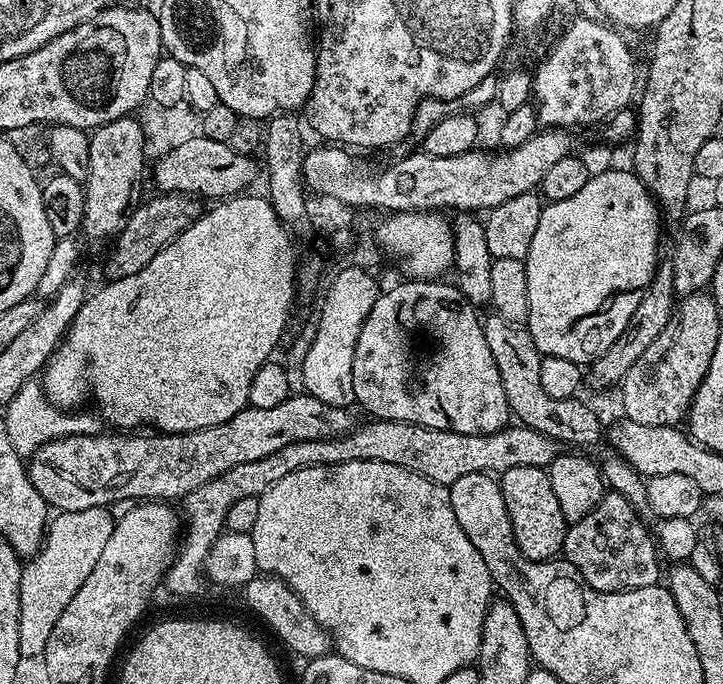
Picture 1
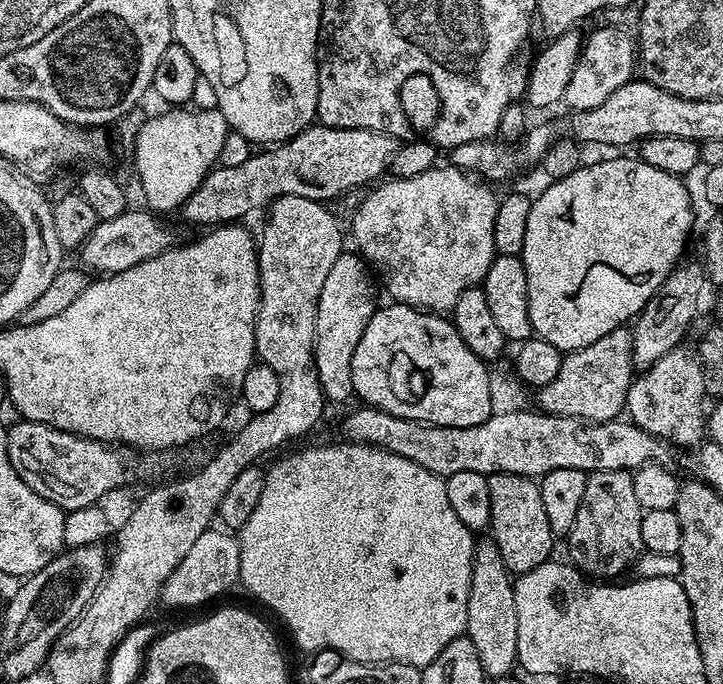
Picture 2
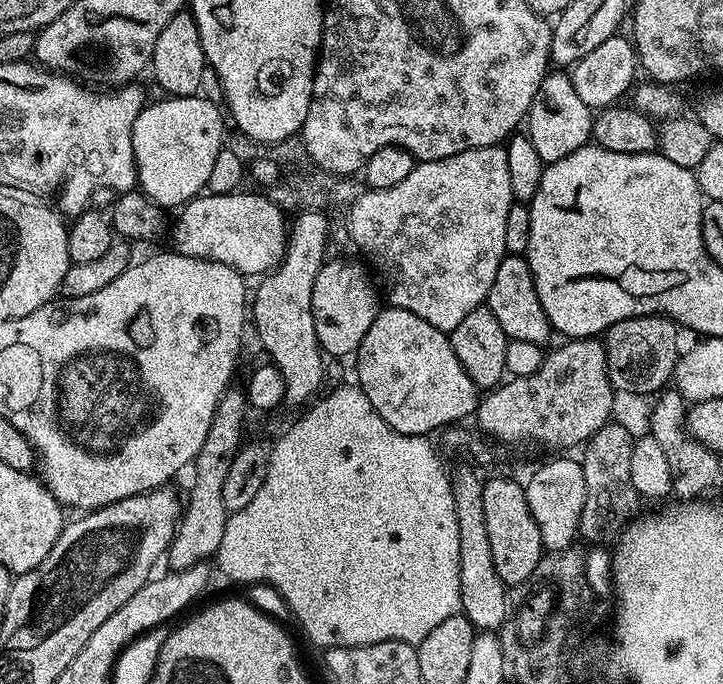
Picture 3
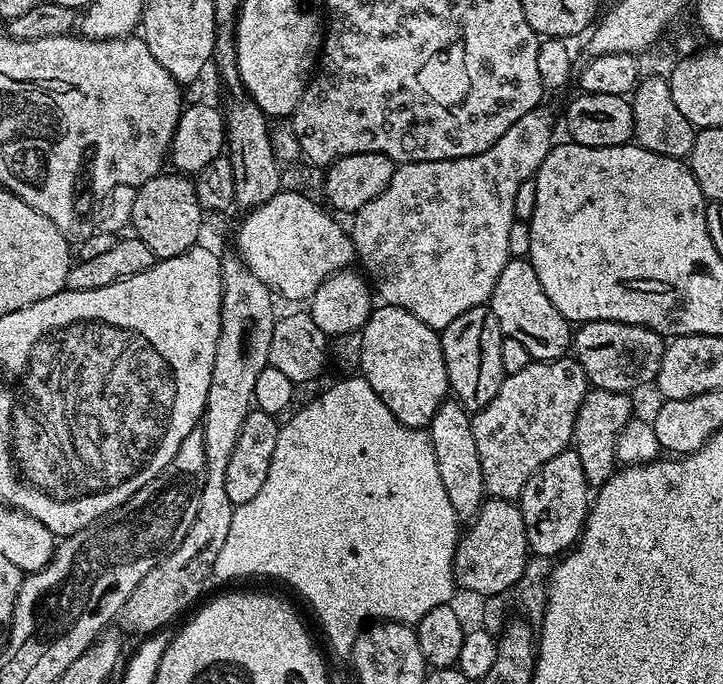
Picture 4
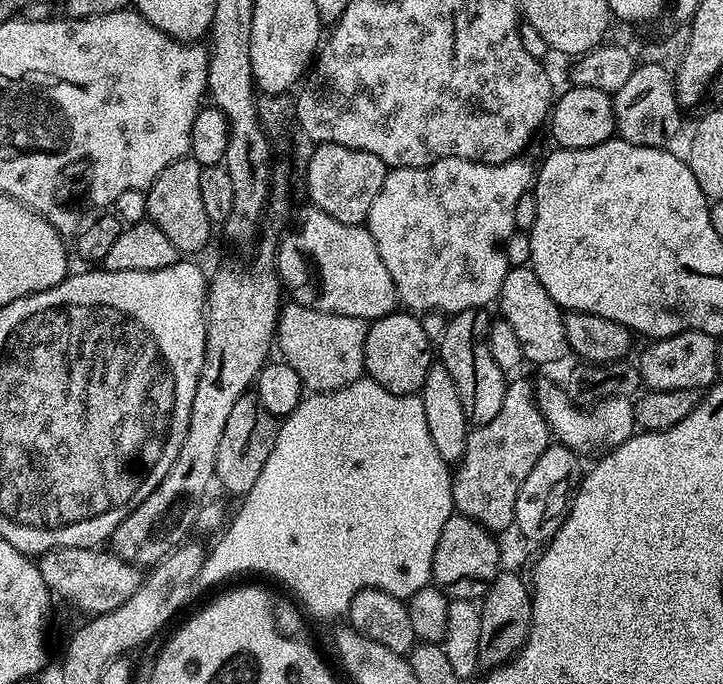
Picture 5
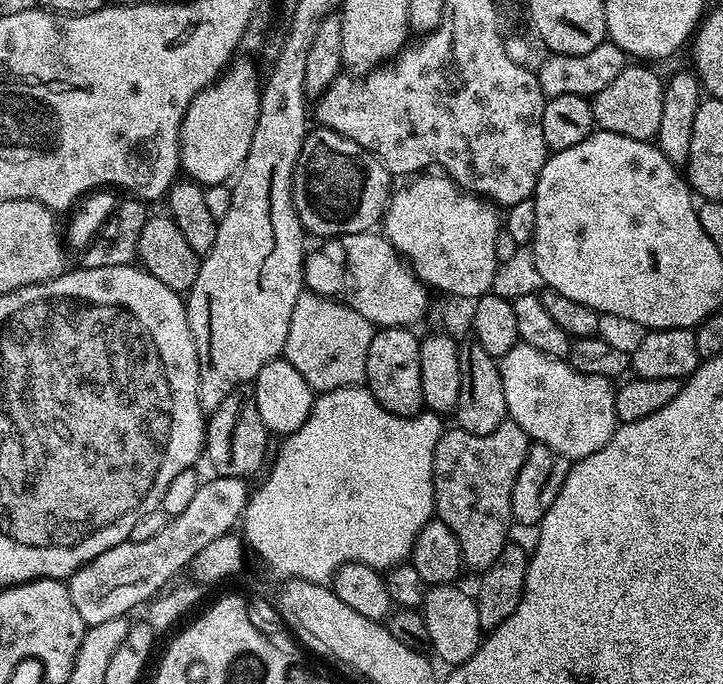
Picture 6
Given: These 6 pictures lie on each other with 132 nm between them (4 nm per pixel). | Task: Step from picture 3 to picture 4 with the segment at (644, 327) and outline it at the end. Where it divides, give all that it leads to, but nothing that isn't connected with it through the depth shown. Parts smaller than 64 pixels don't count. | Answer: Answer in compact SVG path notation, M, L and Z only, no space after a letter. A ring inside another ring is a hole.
M586 320L575 329L571 351L592 388L632 394L635 388L655 381L658 366L662 366L665 343L665 337L660 333L643 328L641 324Z

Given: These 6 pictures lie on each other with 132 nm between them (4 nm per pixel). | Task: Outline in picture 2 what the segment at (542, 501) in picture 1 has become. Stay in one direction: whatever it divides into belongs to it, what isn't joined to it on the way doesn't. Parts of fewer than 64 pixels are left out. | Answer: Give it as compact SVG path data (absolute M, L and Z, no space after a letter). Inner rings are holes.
M494 472L488 476L488 485L490 486L490 539L498 546L502 554L502 562L506 562L509 572L513 574L529 572L548 563L553 555L554 533L550 521L546 519L546 509L542 502L539 483L531 476Z

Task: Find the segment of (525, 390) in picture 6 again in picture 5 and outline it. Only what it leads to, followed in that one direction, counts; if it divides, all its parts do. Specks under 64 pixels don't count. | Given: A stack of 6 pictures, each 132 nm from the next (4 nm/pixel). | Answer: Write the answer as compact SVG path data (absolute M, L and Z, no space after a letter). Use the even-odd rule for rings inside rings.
M544 380L534 388L536 394L536 405L540 407L541 414L546 418L548 423L548 431L559 443L572 448L577 454L585 454L584 452L600 452L607 454L612 449L622 446L631 441L636 427L636 409L633 401L626 396L611 396L605 400L595 401L591 406L584 407L573 401L563 387L560 388L556 384L551 384L550 381Z

